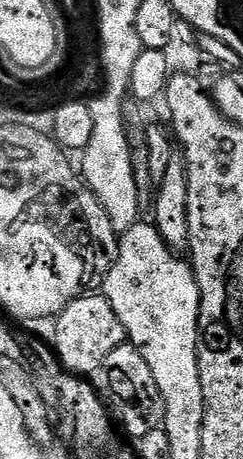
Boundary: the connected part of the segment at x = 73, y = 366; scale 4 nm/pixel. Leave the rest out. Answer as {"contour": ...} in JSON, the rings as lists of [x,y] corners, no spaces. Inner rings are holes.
{"contour":[[[101,294],[78,296],[54,317],[54,324],[55,355],[68,372],[84,378],[98,372],[105,358],[109,358],[109,354],[113,354],[113,350],[117,350],[117,346],[121,346],[127,340],[127,331],[125,326],[121,326],[121,318],[117,318],[113,306],[109,306],[109,302]]]}

